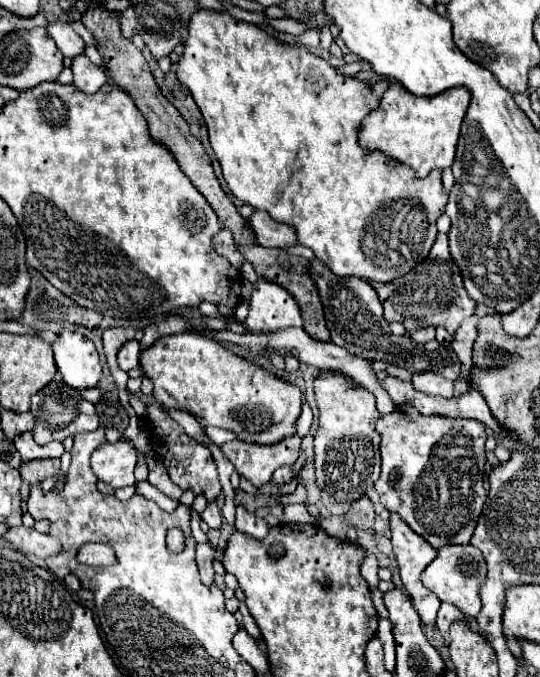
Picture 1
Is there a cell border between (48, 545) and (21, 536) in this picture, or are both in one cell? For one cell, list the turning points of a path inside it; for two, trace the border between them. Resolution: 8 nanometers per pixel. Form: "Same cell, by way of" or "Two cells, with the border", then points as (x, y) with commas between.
Same cell, by way of (34, 539)

